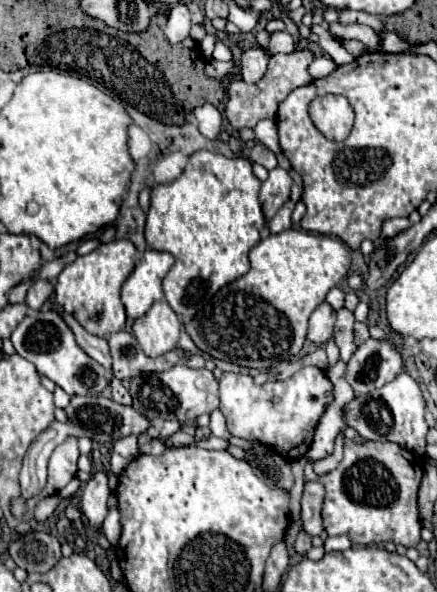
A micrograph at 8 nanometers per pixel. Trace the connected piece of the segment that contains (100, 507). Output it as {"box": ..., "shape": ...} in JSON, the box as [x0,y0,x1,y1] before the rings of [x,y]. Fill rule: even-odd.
{"box":[82,471,110,533],"shape":[[[96,471],[92,479],[86,483],[82,491],[82,513],[88,517],[90,527],[94,533],[100,533],[102,521],[108,513],[108,497],[110,497],[110,487],[108,487],[108,477],[104,471]]]}

